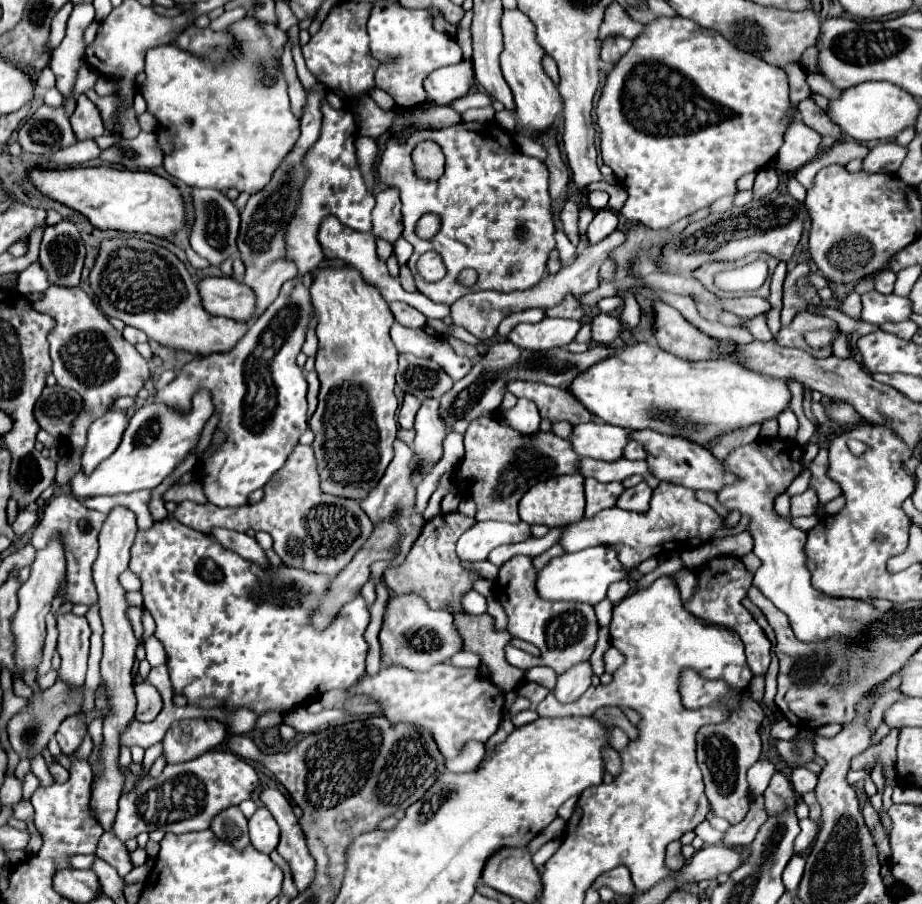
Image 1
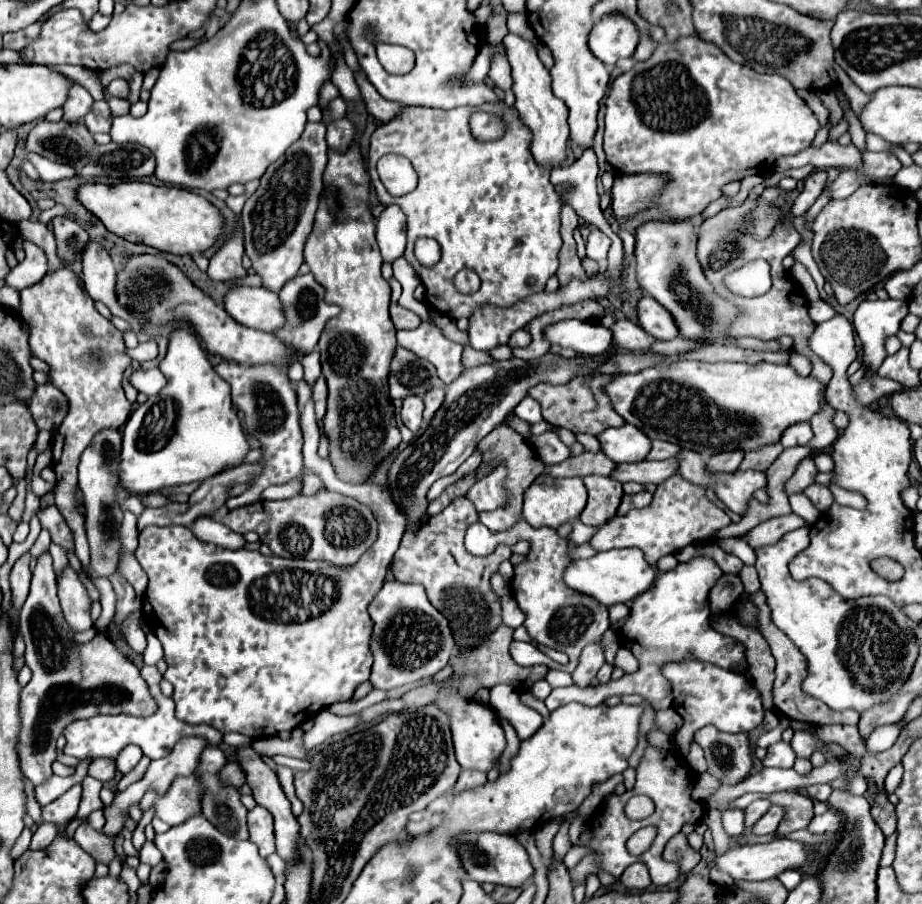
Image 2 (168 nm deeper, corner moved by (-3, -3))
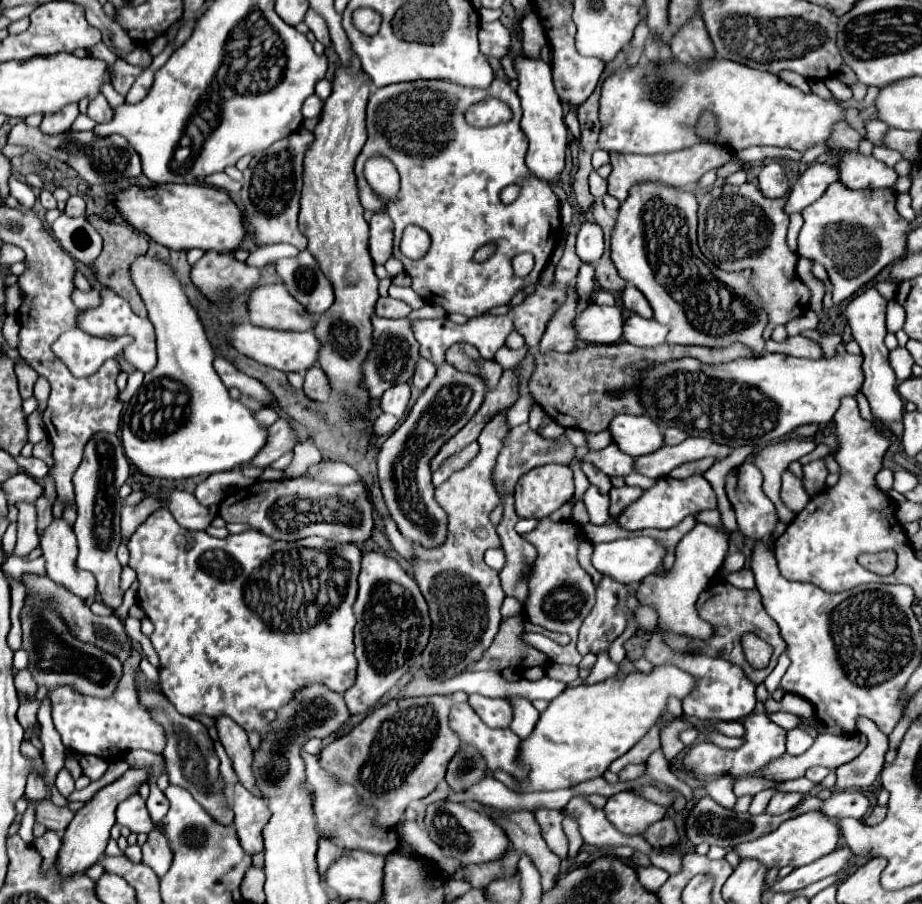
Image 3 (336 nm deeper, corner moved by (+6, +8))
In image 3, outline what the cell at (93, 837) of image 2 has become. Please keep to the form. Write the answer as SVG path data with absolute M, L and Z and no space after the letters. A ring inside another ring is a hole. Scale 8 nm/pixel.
M45 800L37 806L37 822L41 822L47 830L63 834L75 812L69 806L55 806L51 800Z

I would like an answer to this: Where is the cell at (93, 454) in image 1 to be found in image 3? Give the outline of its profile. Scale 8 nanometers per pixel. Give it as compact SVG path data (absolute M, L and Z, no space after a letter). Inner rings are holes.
M97 432L91 436L89 444L85 444L83 462L79 464L73 486L75 486L75 502L77 502L77 520L75 520L75 536L79 546L77 568L89 570L97 578L97 590L109 608L119 608L123 602L123 592L119 590L119 574L121 564L115 558L115 552L121 544L121 528L119 528L119 488L129 476L129 462L125 458L121 438L111 432Z

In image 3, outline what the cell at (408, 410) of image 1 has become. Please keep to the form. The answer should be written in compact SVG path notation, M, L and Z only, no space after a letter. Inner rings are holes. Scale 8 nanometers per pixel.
M397 384L381 396L381 408L387 414L403 418L407 412L407 406L409 406L409 398L411 398L409 384Z

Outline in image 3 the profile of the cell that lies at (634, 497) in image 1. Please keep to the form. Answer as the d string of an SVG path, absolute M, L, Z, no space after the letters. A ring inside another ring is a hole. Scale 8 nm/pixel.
M637 486L611 488L611 492L609 492L609 498L611 498L611 508L609 508L609 512L611 512L611 516L613 516L613 518L619 516L619 512L621 512L625 506L629 506L631 502L635 502L641 494L643 494L643 490L637 488Z

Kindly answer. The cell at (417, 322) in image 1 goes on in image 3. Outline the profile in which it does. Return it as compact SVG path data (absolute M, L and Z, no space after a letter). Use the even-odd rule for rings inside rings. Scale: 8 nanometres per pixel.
M391 296L379 298L377 306L375 306L375 314L383 316L383 318L407 318L409 312L411 312L411 308L405 302L395 300Z

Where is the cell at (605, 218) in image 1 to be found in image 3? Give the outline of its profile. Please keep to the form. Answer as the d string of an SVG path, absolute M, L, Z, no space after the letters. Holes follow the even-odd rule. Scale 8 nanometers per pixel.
M583 222L577 232L577 256L595 264L603 254L603 230L595 222Z

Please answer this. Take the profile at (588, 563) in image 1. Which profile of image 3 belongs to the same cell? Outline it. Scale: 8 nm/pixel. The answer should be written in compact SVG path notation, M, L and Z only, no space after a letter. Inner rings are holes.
M623 538L607 544L595 544L591 554L591 564L603 576L613 576L621 584L639 584L645 576L655 574L663 560L663 548L653 538Z

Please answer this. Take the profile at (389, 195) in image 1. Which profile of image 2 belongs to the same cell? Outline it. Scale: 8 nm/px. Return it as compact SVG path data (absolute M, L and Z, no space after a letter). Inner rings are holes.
M394 205L386 207L376 221L376 241L386 263L394 263L406 249L406 217Z

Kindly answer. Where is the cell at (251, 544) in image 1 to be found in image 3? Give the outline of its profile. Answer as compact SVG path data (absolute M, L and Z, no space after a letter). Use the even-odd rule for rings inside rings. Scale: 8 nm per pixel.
M171 490L167 502L173 518L187 530L207 530L213 522L209 508L199 504L199 500L185 490Z

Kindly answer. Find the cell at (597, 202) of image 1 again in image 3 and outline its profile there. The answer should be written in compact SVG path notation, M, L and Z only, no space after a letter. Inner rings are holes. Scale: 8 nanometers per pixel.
M596 171L589 177L590 192L596 200L601 200L607 193L607 180L600 177Z

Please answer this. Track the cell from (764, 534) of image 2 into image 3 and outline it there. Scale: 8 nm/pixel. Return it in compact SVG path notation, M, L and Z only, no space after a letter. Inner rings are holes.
M789 470L783 474L781 500L783 500L783 504L785 504L791 512L795 512L795 514L799 514L799 512L805 508L805 504L809 502L809 496L807 496L807 492L805 492L805 488L803 488L803 482L797 480Z

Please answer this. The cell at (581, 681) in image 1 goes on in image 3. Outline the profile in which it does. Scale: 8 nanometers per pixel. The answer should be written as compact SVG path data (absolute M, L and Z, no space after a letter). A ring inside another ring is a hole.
M603 576L597 586L597 604L591 614L583 620L579 630L577 650L579 654L597 654L599 650L607 650L609 644L623 634L625 622L625 604L629 596L629 586L619 584L607 576Z

